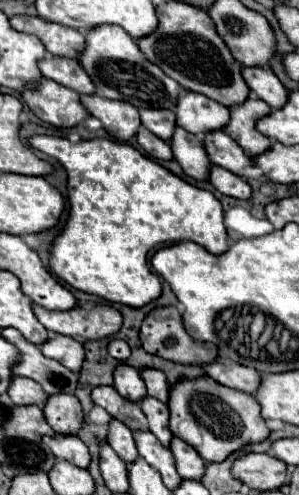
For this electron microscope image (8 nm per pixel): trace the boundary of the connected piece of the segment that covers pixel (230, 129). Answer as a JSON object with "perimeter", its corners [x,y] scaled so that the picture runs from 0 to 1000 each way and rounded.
{"perimeter":[[[833,194],[813,210],[766,214],[766,255],[753,255],[746,267],[759,267],[793,291],[819,303],[819,311],[873,311],[906,295],[906,283],[853,263],[853,242],[900,230],[900,210]]]}

